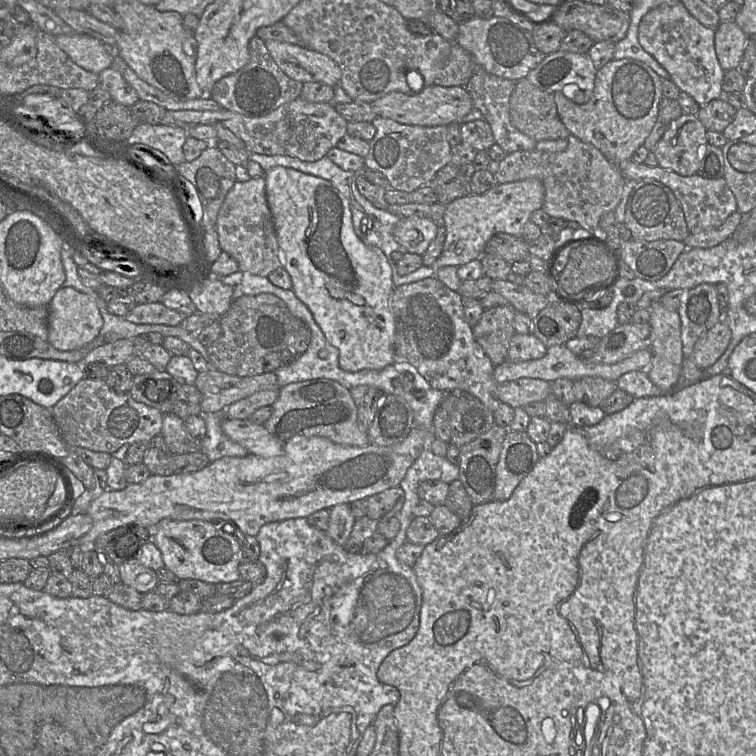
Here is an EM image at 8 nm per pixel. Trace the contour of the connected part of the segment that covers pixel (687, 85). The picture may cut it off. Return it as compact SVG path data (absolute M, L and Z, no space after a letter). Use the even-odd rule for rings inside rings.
M680 1L675 5L661 5L651 9L640 21L638 40L668 72L680 91L690 95L700 106L723 97L724 70L715 52L715 28L702 25Z

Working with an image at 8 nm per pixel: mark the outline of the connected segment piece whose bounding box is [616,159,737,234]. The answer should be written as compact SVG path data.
M632 159L616 165L626 180L654 179L667 186L681 205L690 233L696 234L720 227L725 220L737 211L737 202L733 192L725 179L708 179L698 174L681 176L674 171L664 169L657 165L650 167L638 164Z

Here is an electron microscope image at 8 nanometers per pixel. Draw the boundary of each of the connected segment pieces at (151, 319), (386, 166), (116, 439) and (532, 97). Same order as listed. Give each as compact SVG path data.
M162 302L137 304L124 318L135 324L181 325L186 314L167 308Z
M379 116L372 124L376 134L369 142L365 167L384 174L394 190L411 193L431 184L436 173L451 162L452 147L447 140L447 126L407 125Z
M83 378L51 408L60 435L69 448L82 447L112 454L125 444L149 442L161 433L164 414L135 401L129 393L116 393L105 379Z
M526 77L516 81L509 112L512 125L536 142L567 140L570 135L559 118L554 94L539 89Z

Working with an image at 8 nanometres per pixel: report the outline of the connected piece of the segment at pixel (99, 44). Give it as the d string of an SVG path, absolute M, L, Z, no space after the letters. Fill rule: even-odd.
M60 34L54 39L75 64L96 74L111 67L116 54L114 47L86 34Z

